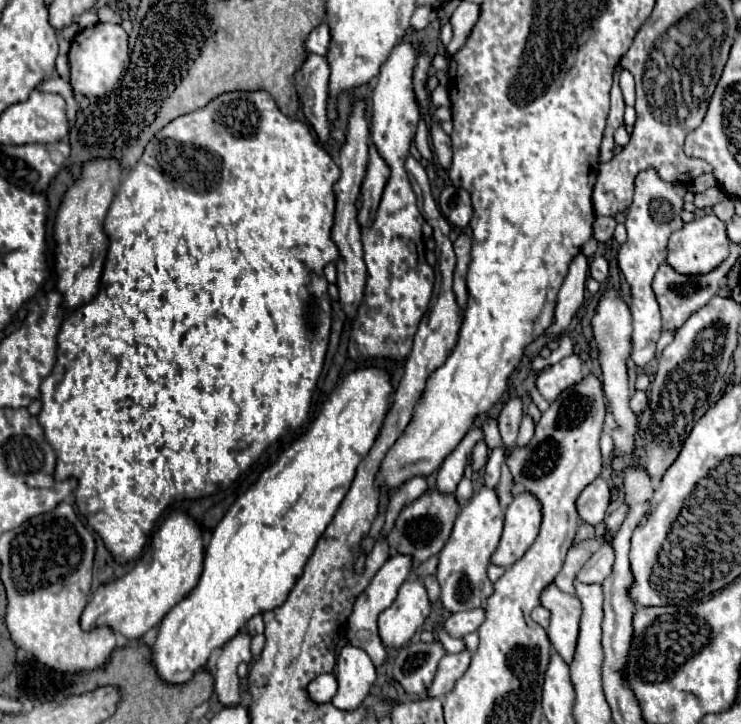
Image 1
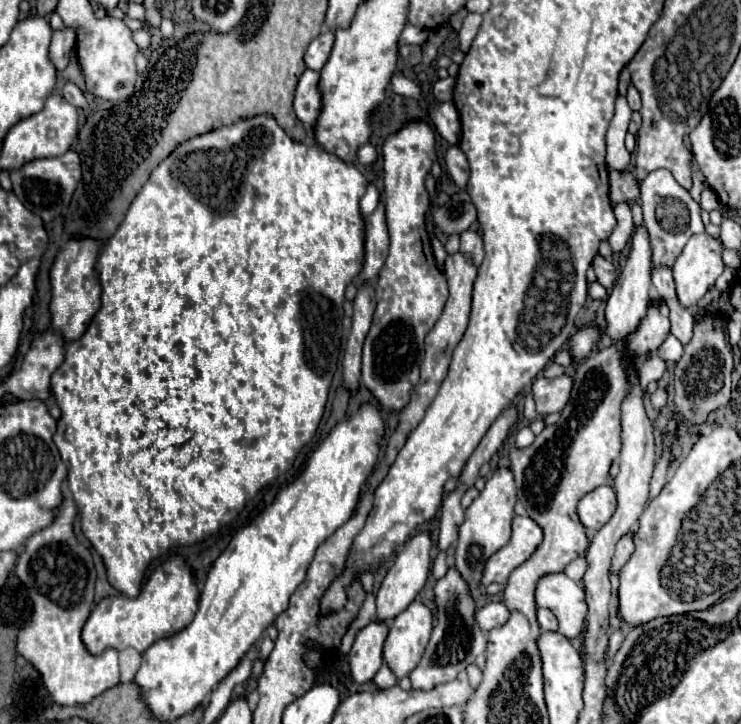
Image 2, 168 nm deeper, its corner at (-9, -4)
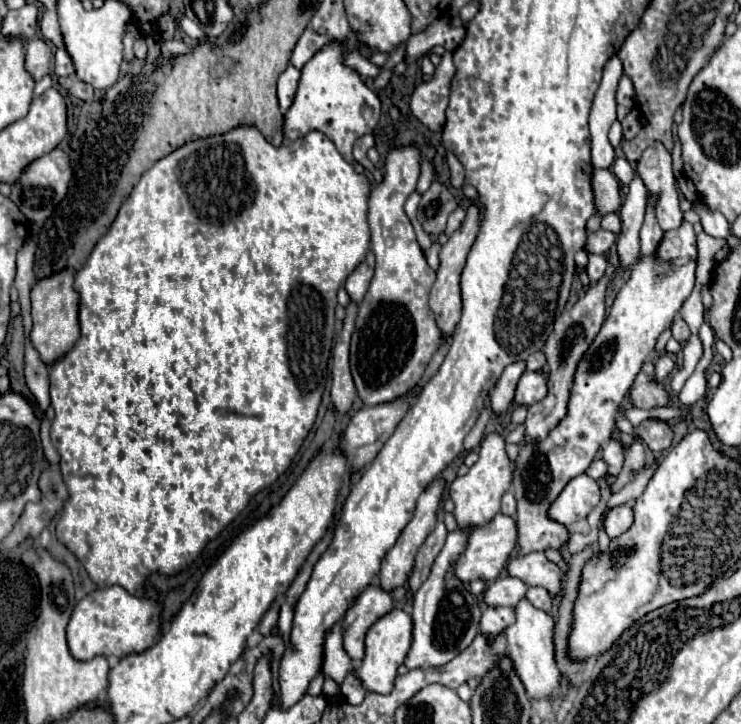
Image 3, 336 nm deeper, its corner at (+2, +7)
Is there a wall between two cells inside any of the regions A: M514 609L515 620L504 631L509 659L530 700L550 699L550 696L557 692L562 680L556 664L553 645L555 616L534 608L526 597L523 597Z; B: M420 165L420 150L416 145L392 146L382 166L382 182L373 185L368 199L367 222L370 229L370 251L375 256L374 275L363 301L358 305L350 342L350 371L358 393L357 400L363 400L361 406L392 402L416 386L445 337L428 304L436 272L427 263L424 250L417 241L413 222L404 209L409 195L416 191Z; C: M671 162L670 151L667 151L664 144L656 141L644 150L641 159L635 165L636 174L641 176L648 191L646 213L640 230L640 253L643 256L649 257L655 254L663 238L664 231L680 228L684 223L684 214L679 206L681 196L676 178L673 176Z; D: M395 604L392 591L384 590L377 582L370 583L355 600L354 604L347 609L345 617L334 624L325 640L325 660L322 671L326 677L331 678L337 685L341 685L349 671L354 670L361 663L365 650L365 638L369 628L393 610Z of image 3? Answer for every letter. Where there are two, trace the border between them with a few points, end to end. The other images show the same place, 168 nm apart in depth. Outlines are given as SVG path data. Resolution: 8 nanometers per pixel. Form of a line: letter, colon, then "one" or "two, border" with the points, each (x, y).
A: one
B: one
C: two, border (648, 193), (654, 192), (657, 195), (655, 217), (663, 231)
D: two, border (341, 621), (340, 632), (343, 647), (356, 664)

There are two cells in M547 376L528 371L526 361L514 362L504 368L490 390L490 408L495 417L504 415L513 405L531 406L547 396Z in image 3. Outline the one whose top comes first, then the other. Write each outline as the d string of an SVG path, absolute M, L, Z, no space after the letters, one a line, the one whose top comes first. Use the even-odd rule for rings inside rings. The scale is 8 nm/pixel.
M526 361L514 362L504 368L499 380L489 393L490 408L495 417L504 415L513 407L517 384L526 371Z
M526 371L519 379L513 405L531 406L547 396L547 376L541 372Z

